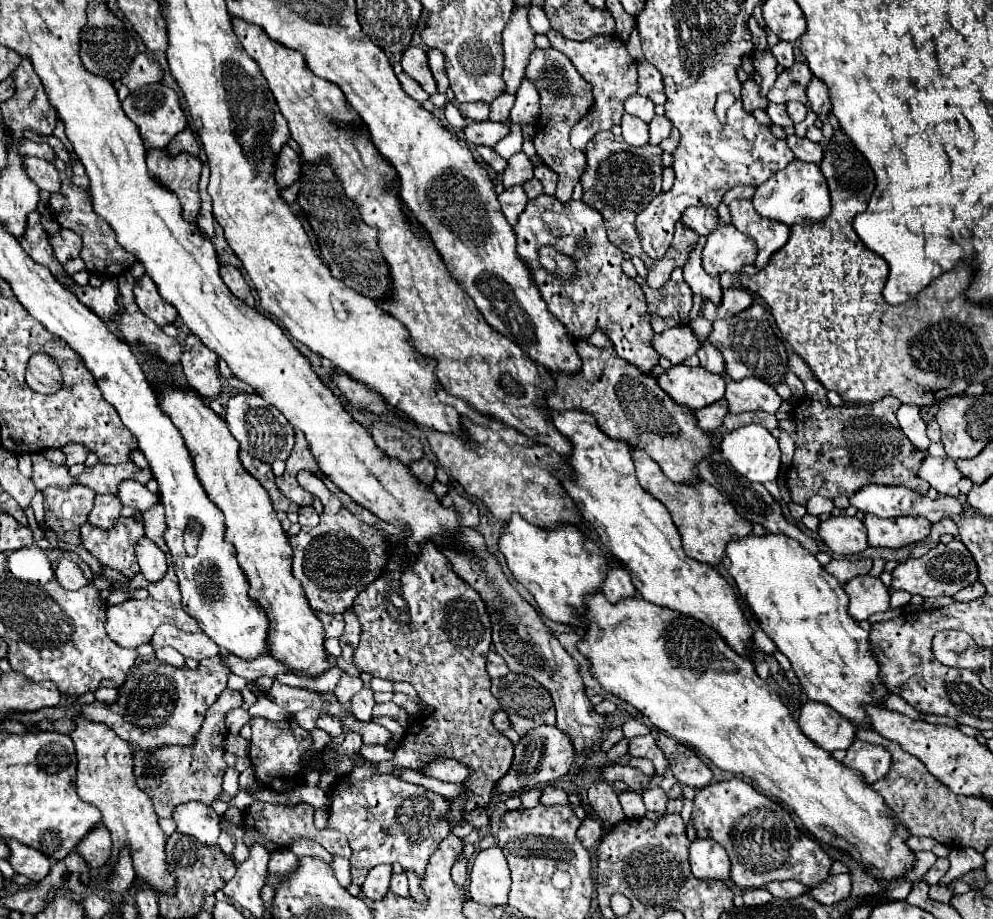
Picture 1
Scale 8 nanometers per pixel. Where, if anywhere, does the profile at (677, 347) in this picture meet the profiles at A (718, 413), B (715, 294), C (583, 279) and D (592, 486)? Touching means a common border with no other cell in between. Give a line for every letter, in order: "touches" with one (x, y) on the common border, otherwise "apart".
A: apart
B: apart
C: touches (652, 345)
D: apart

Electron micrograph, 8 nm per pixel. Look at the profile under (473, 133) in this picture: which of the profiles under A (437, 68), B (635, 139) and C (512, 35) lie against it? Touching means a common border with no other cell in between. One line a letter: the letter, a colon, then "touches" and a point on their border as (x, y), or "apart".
A: apart
B: apart
C: apart

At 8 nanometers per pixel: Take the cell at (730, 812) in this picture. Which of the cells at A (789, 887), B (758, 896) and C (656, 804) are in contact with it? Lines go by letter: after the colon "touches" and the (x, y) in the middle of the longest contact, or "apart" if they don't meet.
A: touches (787, 880)
B: touches (756, 888)
C: apart

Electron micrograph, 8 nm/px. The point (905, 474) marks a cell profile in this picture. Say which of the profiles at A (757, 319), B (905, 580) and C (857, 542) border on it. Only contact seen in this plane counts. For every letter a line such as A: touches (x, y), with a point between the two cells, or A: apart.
A: touches (787, 358)
B: apart
C: apart

